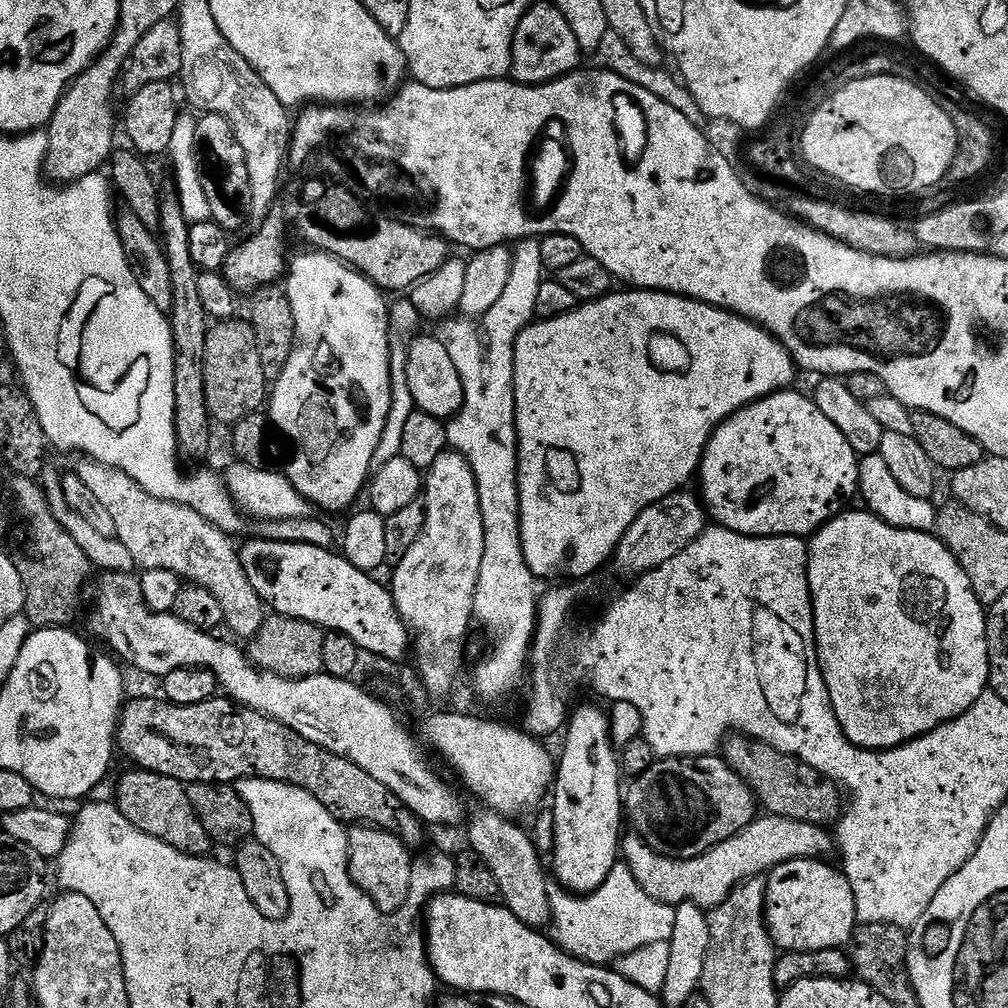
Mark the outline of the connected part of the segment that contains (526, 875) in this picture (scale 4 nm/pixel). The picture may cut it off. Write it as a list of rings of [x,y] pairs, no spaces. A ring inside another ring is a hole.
[[[480,810],[480,813],[469,819],[468,840],[471,851],[479,854],[490,866],[490,874],[494,874],[500,887],[500,898],[503,907],[509,908],[514,918],[521,920],[526,926],[544,930],[552,923],[552,892],[548,888],[546,864],[540,861],[540,852],[536,844],[519,828],[519,823],[509,817],[500,816],[491,810]]]

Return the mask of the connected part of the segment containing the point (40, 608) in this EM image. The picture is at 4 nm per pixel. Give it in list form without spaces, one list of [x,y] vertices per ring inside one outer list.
[[[13,475],[12,496],[16,499],[16,512],[20,515],[20,532],[22,538],[20,545],[14,548],[14,556],[18,570],[22,574],[22,582],[26,590],[26,602],[23,615],[27,616],[28,623],[33,629],[38,628],[68,628],[76,620],[80,612],[80,603],[84,600],[84,587],[89,584],[94,576],[94,569],[90,558],[86,558],[82,546],[70,538],[70,534],[58,522],[52,513],[52,507],[43,487],[33,477]]]

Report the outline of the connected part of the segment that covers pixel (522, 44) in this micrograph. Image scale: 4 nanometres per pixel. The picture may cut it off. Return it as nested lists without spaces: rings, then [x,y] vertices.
[[[551,2],[533,3],[529,12],[518,22],[514,42],[512,43],[512,71],[511,79],[518,84],[548,84],[551,80],[557,80],[563,76],[569,76],[581,67],[582,53],[580,43],[562,10],[558,10]]]

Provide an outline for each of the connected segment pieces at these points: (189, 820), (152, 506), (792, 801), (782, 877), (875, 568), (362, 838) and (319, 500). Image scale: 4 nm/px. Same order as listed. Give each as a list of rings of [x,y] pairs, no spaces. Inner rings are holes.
[[[131,771],[114,784],[114,803],[120,813],[138,830],[174,846],[182,854],[207,857],[214,845],[190,802],[187,787],[157,772]]]
[[[84,458],[81,461],[81,464],[74,468],[74,474],[82,478],[82,482],[86,482],[86,486],[93,491],[94,498],[98,498],[102,506],[106,506],[110,519],[114,521],[116,539],[122,542],[122,546],[126,546],[126,550],[130,550],[137,565],[144,570],[153,568],[172,571],[182,581],[210,590],[210,594],[214,594],[214,598],[218,598],[218,602],[222,605],[227,631],[241,636],[244,642],[251,641],[266,619],[266,608],[260,595],[252,587],[250,578],[246,578],[246,570],[240,561],[240,548],[232,541],[235,539],[229,533],[218,530],[218,526],[206,522],[206,518],[198,514],[198,510],[182,506],[178,502],[166,502],[162,498],[154,498],[154,494],[146,494],[146,490],[142,490],[142,486],[138,486],[138,482],[130,478],[130,474],[114,466],[100,464],[96,460]]]
[[[743,734],[729,735],[722,745],[722,755],[724,761],[750,786],[759,807],[767,815],[821,826],[835,825],[841,815],[842,796],[836,783],[814,770],[814,766],[802,762],[799,756],[791,756]]]
[[[823,859],[791,860],[785,864],[779,864],[777,868],[767,873],[764,890],[764,918],[773,944],[784,952],[813,952],[814,950],[844,948],[851,941],[858,923],[854,890],[843,871],[839,867],[831,868]]]
[[[845,510],[839,516],[823,524],[811,537],[808,544],[808,589],[812,595],[812,617],[816,631],[816,653],[822,670],[822,678],[826,682],[826,690],[830,694],[830,702],[834,706],[834,714],[851,744],[869,750],[897,748],[910,743],[927,732],[933,732],[938,726],[958,718],[970,706],[978,702],[983,692],[989,691],[990,662],[988,661],[988,612],[985,605],[974,594],[974,586],[970,586],[970,578],[966,570],[950,554],[950,550],[940,541],[940,537],[932,532],[915,532],[905,528],[895,528],[867,510],[851,512]]]
[[[356,826],[349,831],[348,873],[378,910],[397,912],[408,901],[413,863],[413,853],[394,833],[373,826]]]
[[[304,250],[301,256],[293,255],[290,260],[290,271],[286,276],[286,287],[290,306],[294,310],[294,322],[296,323],[296,349],[290,354],[290,362],[286,362],[286,370],[275,380],[274,387],[270,392],[270,420],[280,432],[285,432],[292,439],[292,444],[296,447],[296,457],[292,460],[292,465],[286,468],[286,475],[290,483],[297,488],[298,492],[311,504],[313,509],[321,508],[324,512],[344,512],[347,513],[352,503],[356,499],[361,499],[366,485],[373,474],[371,459],[374,452],[378,450],[378,444],[382,442],[383,430],[387,424],[387,415],[390,414],[391,406],[391,360],[390,342],[388,341],[388,304],[385,293],[381,292],[376,285],[366,279],[355,268],[349,268],[338,258],[334,258],[325,252],[315,250]]]

